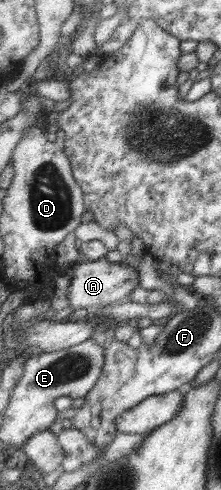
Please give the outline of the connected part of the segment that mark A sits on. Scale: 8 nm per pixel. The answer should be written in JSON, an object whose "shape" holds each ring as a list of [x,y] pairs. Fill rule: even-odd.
{"shape":[[[105,258],[95,261],[81,261],[72,271],[67,287],[68,306],[72,309],[86,309],[91,312],[106,307],[109,303],[128,299],[129,292],[138,286],[138,273],[135,268],[120,262],[109,262]]]}

